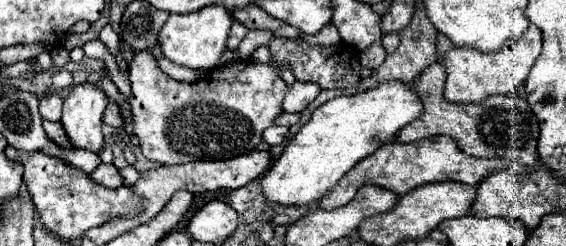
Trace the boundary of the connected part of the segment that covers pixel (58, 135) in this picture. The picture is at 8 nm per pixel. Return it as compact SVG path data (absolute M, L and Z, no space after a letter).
M44 120L44 130L46 130L46 134L50 136L50 140L54 140L58 146L62 146L62 148L72 148L72 142L66 138L64 126L62 126L60 122L48 122L48 120Z

